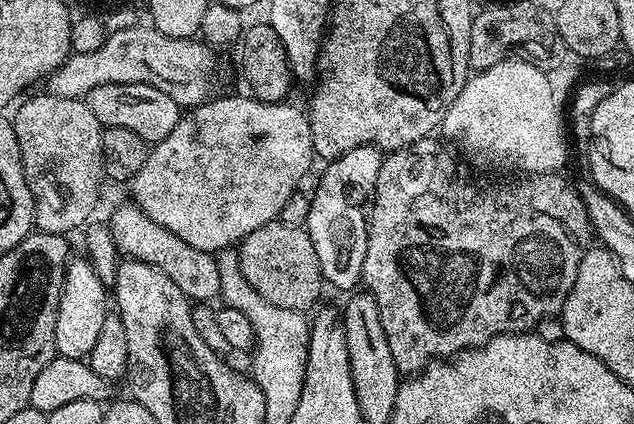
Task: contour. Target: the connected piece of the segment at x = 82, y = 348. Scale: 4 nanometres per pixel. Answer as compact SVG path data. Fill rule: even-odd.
M73 257L64 271L64 287L60 293L60 307L56 321L56 352L61 358L84 360L98 340L102 320L110 312L110 294L104 282L98 280L98 272L94 272L87 257L79 257Z

